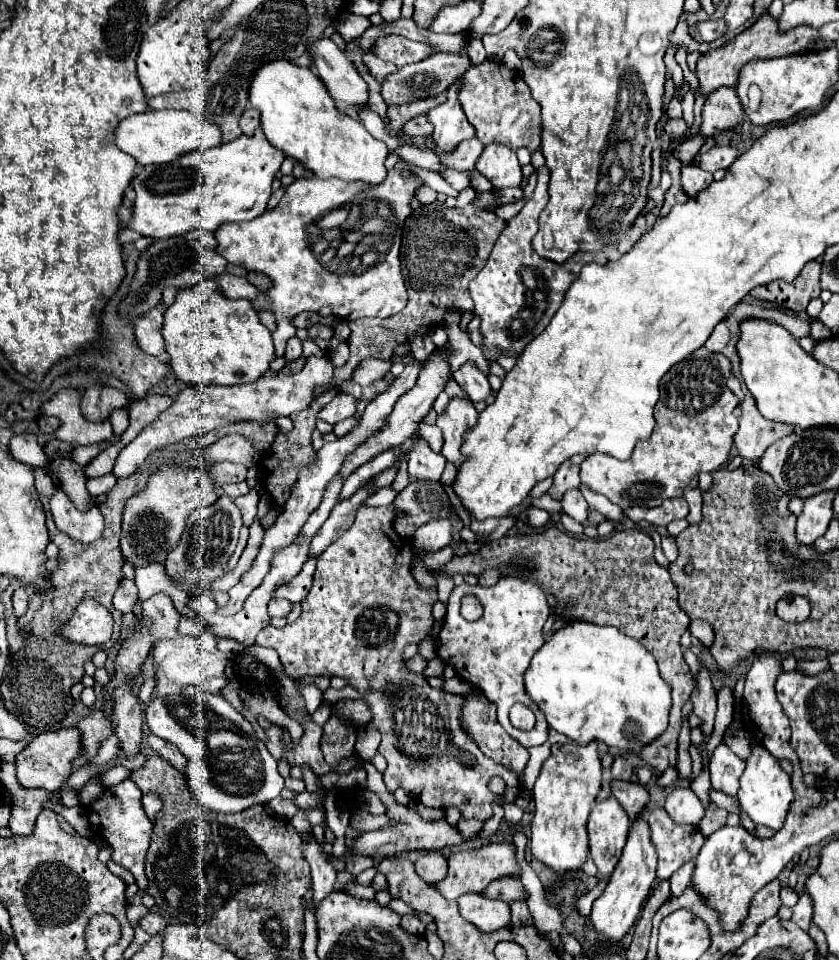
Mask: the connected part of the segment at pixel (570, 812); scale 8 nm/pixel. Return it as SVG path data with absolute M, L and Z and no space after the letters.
M568 741L564 745L554 743L552 745L552 755L544 761L542 771L534 783L534 819L532 819L532 855L546 863L548 867L556 869L556 871L578 871L582 867L582 863L586 861L588 855L588 833L586 833L586 821L592 809L592 803L600 791L600 783L602 783L602 763L600 763L600 755L596 749L596 741L592 741L590 745L578 745L574 741Z

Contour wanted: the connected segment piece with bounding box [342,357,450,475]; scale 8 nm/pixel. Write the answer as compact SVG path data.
M432 357L432 359L426 363L426 367L420 371L420 377L418 377L416 385L396 401L394 411L390 413L388 425L386 425L382 431L378 431L376 435L372 435L364 445L360 445L354 453L350 453L350 455L346 457L346 461L344 461L344 465L342 465L344 473L350 475L354 469L358 469L358 467L364 465L366 461L370 461L374 455L378 455L378 453L382 453L382 451L386 451L386 449L400 447L400 445L406 441L406 437L410 437L410 435L416 431L416 425L418 425L418 423L424 419L424 415L430 411L434 399L436 399L438 393L444 389L448 377L450 377L450 365L446 363L446 359L444 359L444 357Z

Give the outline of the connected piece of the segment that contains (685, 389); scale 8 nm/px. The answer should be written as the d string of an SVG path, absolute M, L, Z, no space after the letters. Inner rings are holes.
M700 347L692 357L674 365L664 379L660 381L660 399L654 407L656 427L650 441L636 445L632 457L628 461L618 461L610 455L590 455L580 465L580 479L588 485L594 493L606 495L612 503L620 505L622 509L632 507L658 507L662 501L670 497L682 497L686 487L698 487L700 473L714 473L728 461L728 453L732 447L732 437L738 431L738 421L732 415L740 399L726 387L730 377L730 361L720 353L708 353Z

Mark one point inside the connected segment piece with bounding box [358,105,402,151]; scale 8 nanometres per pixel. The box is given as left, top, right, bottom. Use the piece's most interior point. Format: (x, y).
(370, 120)

